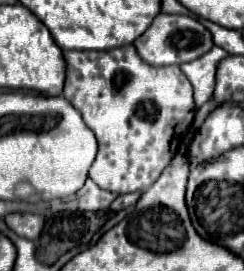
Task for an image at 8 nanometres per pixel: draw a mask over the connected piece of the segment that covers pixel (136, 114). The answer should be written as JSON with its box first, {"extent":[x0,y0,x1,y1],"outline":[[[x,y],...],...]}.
{"extent":[64,45,194,195],"outline":[[[132,45],[110,51],[64,51],[64,97],[82,113],[84,123],[98,139],[98,155],[90,167],[90,179],[106,191],[124,195],[146,191],[156,177],[156,155],[162,153],[162,137],[174,135],[176,105],[194,105],[192,85],[178,65],[152,67],[144,63]]]}

